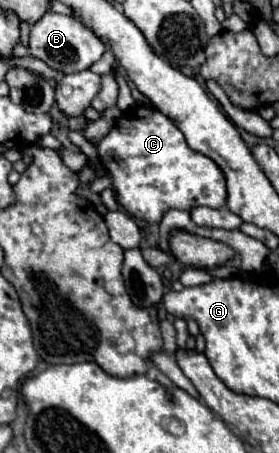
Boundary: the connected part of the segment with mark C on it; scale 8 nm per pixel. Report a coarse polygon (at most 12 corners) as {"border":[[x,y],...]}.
{"border":[[134,105],[98,141],[118,203],[226,205],[226,177],[156,107]]}

